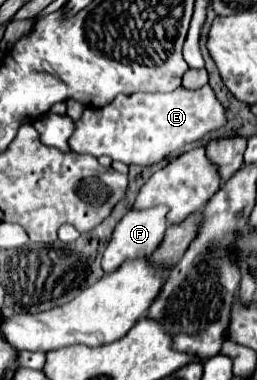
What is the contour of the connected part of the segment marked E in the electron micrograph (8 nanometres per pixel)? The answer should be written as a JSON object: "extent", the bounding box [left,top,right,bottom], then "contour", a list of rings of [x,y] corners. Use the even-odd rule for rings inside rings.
{"extent":[69,85,227,165],"contour":[[[209,85],[195,91],[179,87],[171,93],[119,95],[105,107],[87,107],[83,111],[69,137],[69,149],[93,157],[107,155],[127,165],[153,165],[183,145],[203,139],[205,133],[223,127],[223,123],[227,123],[223,105]]]}

